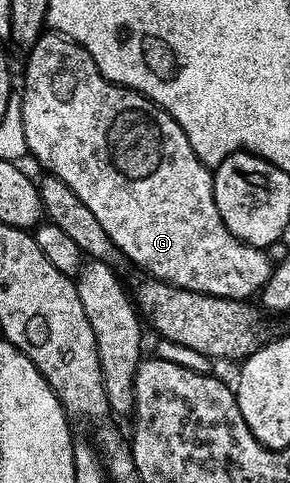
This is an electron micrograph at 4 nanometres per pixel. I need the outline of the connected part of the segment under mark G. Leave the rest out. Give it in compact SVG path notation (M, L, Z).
M44 31L26 56L28 58L27 66L23 70L21 118L25 118L27 151L32 157L35 155L47 167L46 171L50 175L56 176L81 198L85 206L89 208L90 213L105 228L105 233L120 249L124 257L130 262L132 260L137 267L144 268L144 273L150 274L158 280L163 280L165 283L175 284L177 287L188 288L191 291L237 300L247 300L258 294L269 278L273 267L272 260L264 249L254 248L251 244L246 244L244 240L238 240L225 226L225 222L217 210L212 169L207 168L197 158L185 130L181 130L179 123L164 108L157 107L146 96L139 92L132 92L131 89L123 87L122 84L113 84L110 80L107 80L101 74L101 70L97 70L97 62L93 62L89 50L85 50L75 40L71 40L59 32Z

